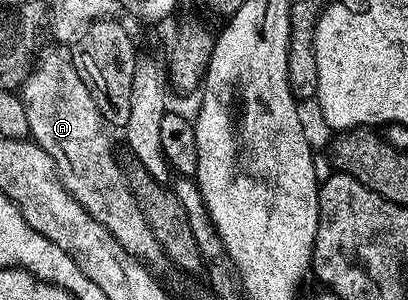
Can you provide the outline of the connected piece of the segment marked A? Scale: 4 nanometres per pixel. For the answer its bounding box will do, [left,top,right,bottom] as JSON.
[19,58,167,276]

